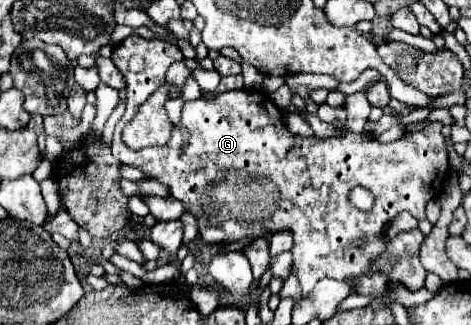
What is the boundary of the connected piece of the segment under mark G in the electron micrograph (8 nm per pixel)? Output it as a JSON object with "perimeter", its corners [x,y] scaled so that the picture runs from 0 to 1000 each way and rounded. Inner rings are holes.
{"perimeter":[[[272,111],[259,135],[251,135],[238,160],[238,191],[246,209],[259,222],[268,246],[268,345],[259,369],[246,382],[242,400],[242,431],[238,431],[238,474],[259,498],[280,517],[293,517],[306,529],[310,554],[331,554],[348,572],[357,572],[361,603],[382,615],[403,652],[416,683],[420,683],[420,720],[433,751],[484,751],[484,745],[514,745],[522,726],[527,732],[569,732],[565,720],[586,720],[586,714],[616,714],[624,732],[620,757],[620,843],[633,855],[641,911],[654,917],[662,886],[671,880],[675,862],[684,855],[709,855],[709,862],[743,862],[752,874],[756,905],[790,911],[803,917],[820,898],[824,886],[824,849],[811,831],[794,831],[798,794],[820,775],[824,738],[815,726],[820,689],[854,646],[866,646],[879,671],[904,671],[900,640],[904,622],[930,591],[926,560],[934,548],[934,517],[938,517],[938,566],[943,566],[943,535],[951,542],[951,468],[943,462],[943,418],[938,418],[938,382],[934,375],[913,375],[900,400],[892,406],[862,406],[854,425],[837,437],[807,437],[794,418],[773,418],[756,406],[726,406],[726,418],[705,418],[705,425],[645,425],[624,406],[616,406],[599,369],[594,338],[582,326],[569,289],[548,283],[548,277],[493,277],[463,289],[446,308],[420,302],[420,308],[395,308],[386,332],[386,388],[399,400],[399,431],[386,431],[382,394],[374,388],[365,400],[365,418],[357,443],[348,449],[318,449],[306,462],[276,462],[263,449],[255,406],[268,388],[268,375],[280,369],[280,357],[293,338],[293,320],[301,320],[331,271],[352,265],[352,215],[361,197],[374,185],[386,185],[386,160],[369,129],[352,123],[310,123],[297,111]],[[484,517],[510,517],[510,529],[552,529],[552,542],[569,542],[586,578],[594,578],[594,628],[586,628],[586,652],[569,652],[569,665],[518,665],[518,677],[459,677],[450,652],[442,652],[442,578],[437,566],[450,566],[463,554],[467,529],[484,529]],[[747,572],[773,572],[781,578],[798,628],[786,652],[764,652],[739,628],[739,591]]]}

